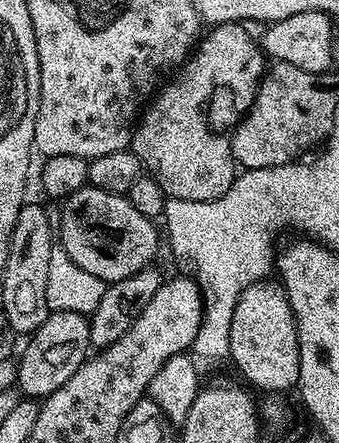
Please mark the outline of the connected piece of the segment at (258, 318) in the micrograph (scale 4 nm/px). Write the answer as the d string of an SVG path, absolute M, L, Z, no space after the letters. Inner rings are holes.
M266 280L264 282L256 282L251 284L251 288L247 288L239 296L239 300L235 304L235 312L231 316L229 358L231 362L237 365L238 372L246 378L244 381L250 387L258 386L261 390L289 390L297 386L297 381L299 380L297 325L293 319L291 304L285 295L285 287L280 281Z

